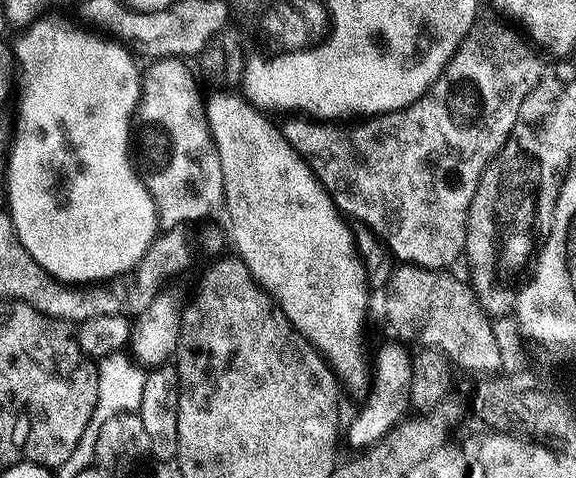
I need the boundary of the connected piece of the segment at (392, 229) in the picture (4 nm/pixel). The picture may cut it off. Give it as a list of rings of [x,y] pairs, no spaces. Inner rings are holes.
[[[474,23],[473,29],[463,38],[457,52],[447,62],[439,78],[414,104],[408,104],[406,108],[400,108],[397,112],[384,112],[382,116],[370,116],[360,122],[322,122],[312,118],[289,118],[286,119],[289,120],[286,124],[280,125],[281,135],[309,165],[309,169],[316,174],[317,181],[329,191],[329,197],[333,199],[333,205],[338,212],[346,217],[354,216],[355,219],[362,220],[374,232],[373,236],[381,241],[401,264],[418,264],[420,268],[449,270],[454,267],[452,264],[456,260],[462,259],[465,251],[465,223],[471,206],[471,198],[475,198],[475,190],[479,186],[479,178],[494,154],[500,152],[507,142],[511,134],[511,126],[515,126],[519,106],[523,106],[523,98],[527,98],[527,94],[535,90],[543,71],[543,63],[541,64],[540,58],[536,56],[538,53],[534,45],[516,27],[508,23],[505,23],[506,25],[481,23]]]

